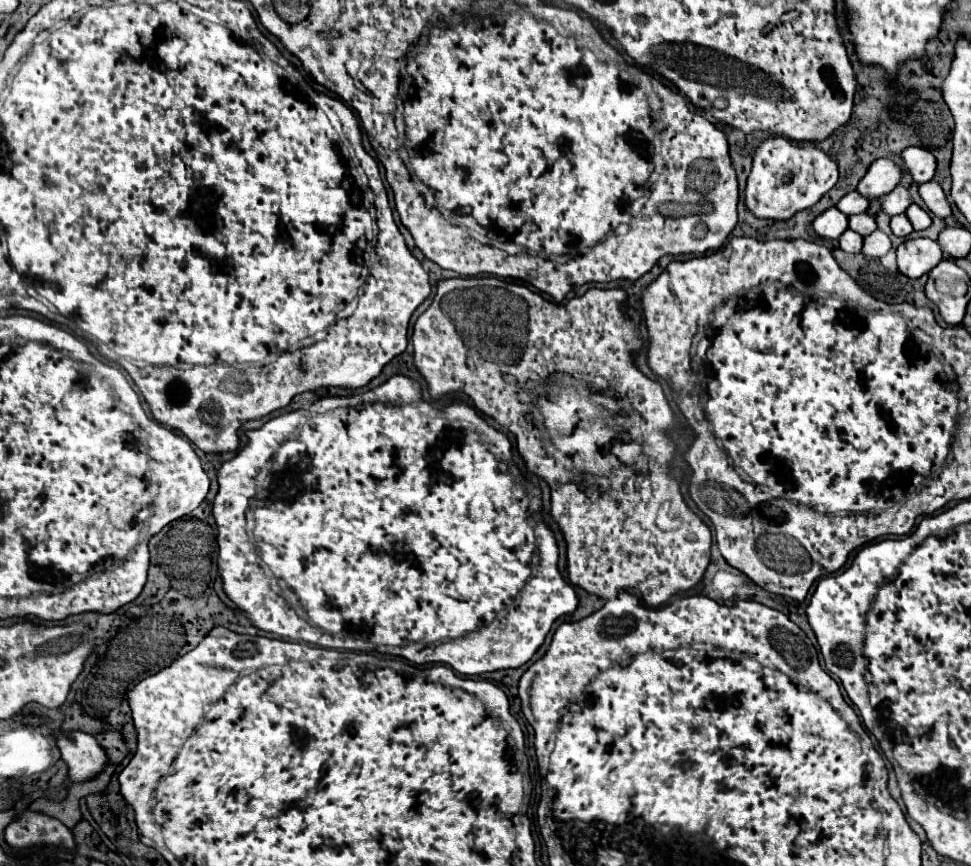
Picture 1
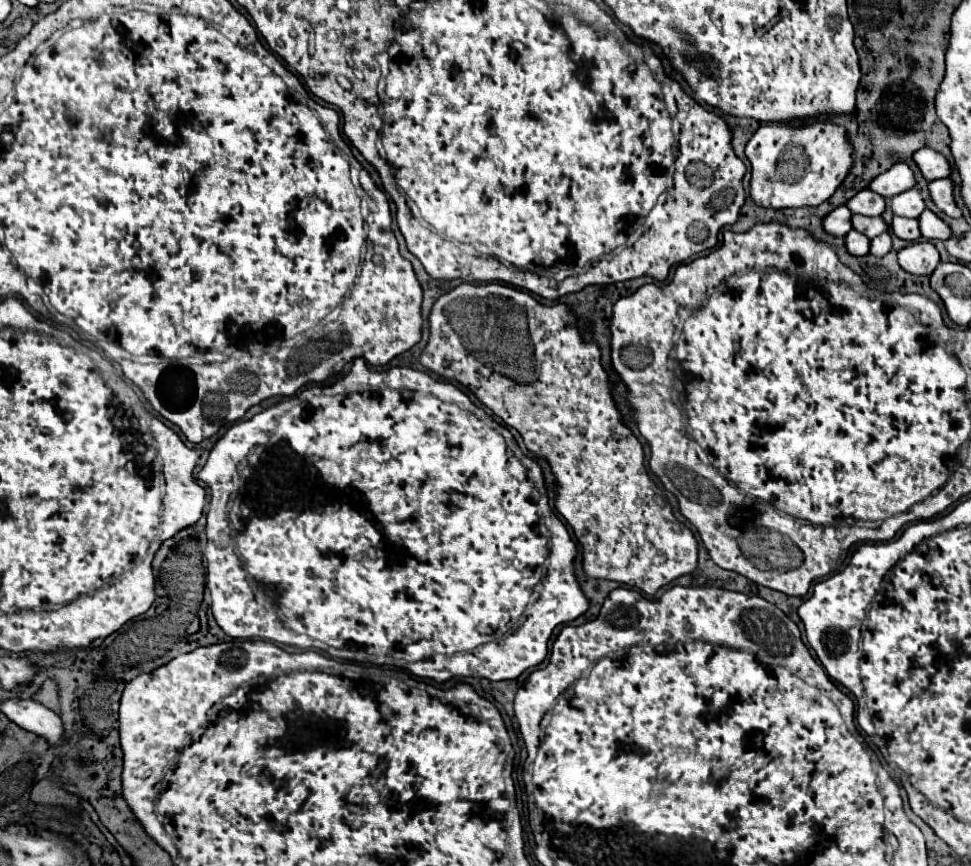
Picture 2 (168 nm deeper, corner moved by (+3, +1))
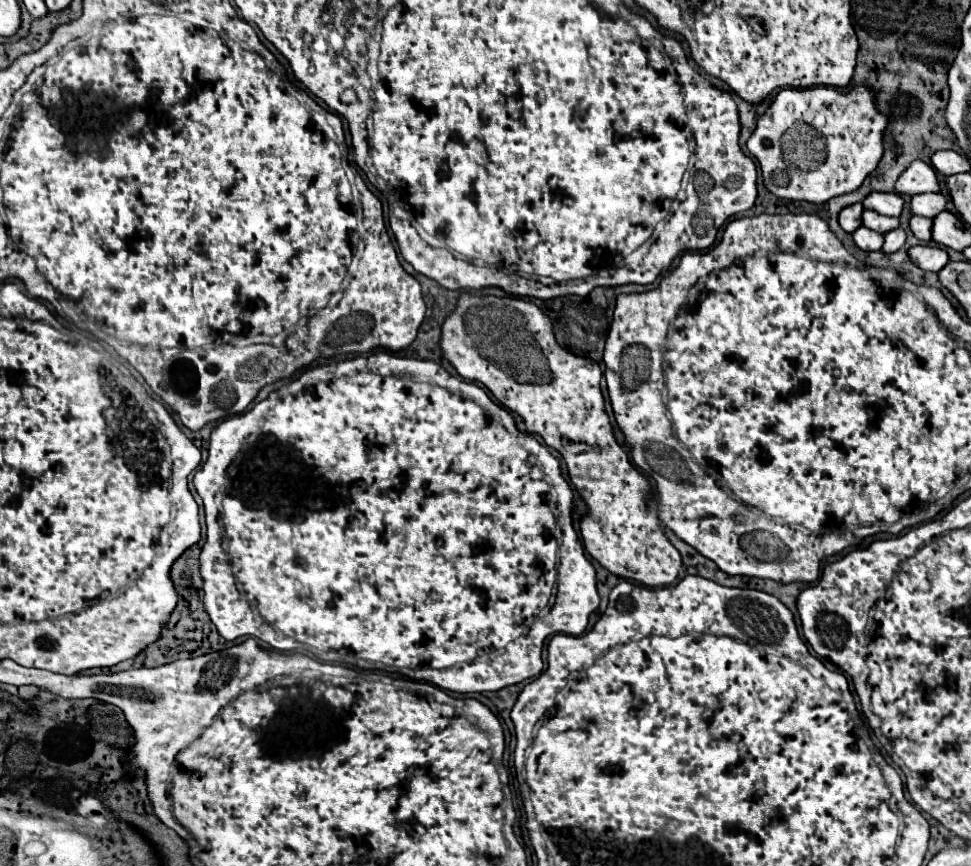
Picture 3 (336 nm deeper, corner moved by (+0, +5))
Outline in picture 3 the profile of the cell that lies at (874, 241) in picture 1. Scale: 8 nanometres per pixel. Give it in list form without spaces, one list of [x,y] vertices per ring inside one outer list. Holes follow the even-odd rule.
[[[894,229],[890,233],[886,233],[886,241],[884,241],[884,247],[882,251],[884,253],[896,253],[898,249],[902,249],[906,243],[906,233],[902,229]]]

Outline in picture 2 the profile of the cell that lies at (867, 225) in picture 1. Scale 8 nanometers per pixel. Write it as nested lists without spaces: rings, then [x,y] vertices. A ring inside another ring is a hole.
[[[853,215],[853,229],[863,233],[865,237],[873,239],[887,231],[887,223],[881,217],[865,217],[865,215]]]

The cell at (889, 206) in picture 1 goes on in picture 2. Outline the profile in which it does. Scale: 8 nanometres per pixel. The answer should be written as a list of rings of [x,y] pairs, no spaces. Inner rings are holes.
[[[909,189],[909,191],[903,191],[901,195],[895,195],[891,199],[891,209],[893,209],[893,215],[919,217],[925,209],[925,203],[917,189]]]

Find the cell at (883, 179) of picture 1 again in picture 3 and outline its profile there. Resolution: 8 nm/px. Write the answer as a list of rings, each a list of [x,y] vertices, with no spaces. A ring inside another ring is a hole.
[[[914,161],[896,181],[896,191],[900,195],[918,195],[918,193],[940,193],[940,183],[932,165],[924,161]]]

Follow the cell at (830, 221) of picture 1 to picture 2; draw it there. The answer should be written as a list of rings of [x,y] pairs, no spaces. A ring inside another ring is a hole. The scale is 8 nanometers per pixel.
[[[845,205],[833,209],[829,215],[825,215],[825,219],[823,219],[823,229],[825,229],[829,235],[845,237],[845,235],[851,231],[851,211],[849,211]]]

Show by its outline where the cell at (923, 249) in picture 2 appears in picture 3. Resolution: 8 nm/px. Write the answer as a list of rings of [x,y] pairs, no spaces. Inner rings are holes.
[[[916,245],[908,249],[908,255],[914,265],[918,265],[924,271],[934,271],[934,273],[938,273],[948,263],[946,249],[932,247],[932,245]]]

